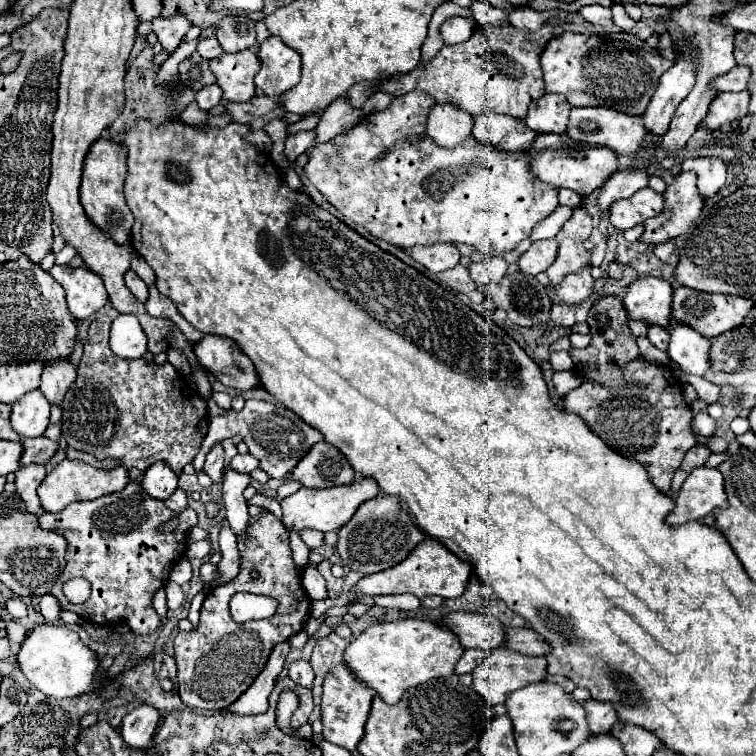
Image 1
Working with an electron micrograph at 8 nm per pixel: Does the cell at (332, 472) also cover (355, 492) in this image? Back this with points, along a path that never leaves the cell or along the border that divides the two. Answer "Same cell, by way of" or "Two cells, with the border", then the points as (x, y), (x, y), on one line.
Two cells, with the border (303, 486), (316, 489), (335, 487), (338, 485), (346, 486), (350, 485), (350, 483), (353, 483), (355, 480), (358, 480), (359, 477)

